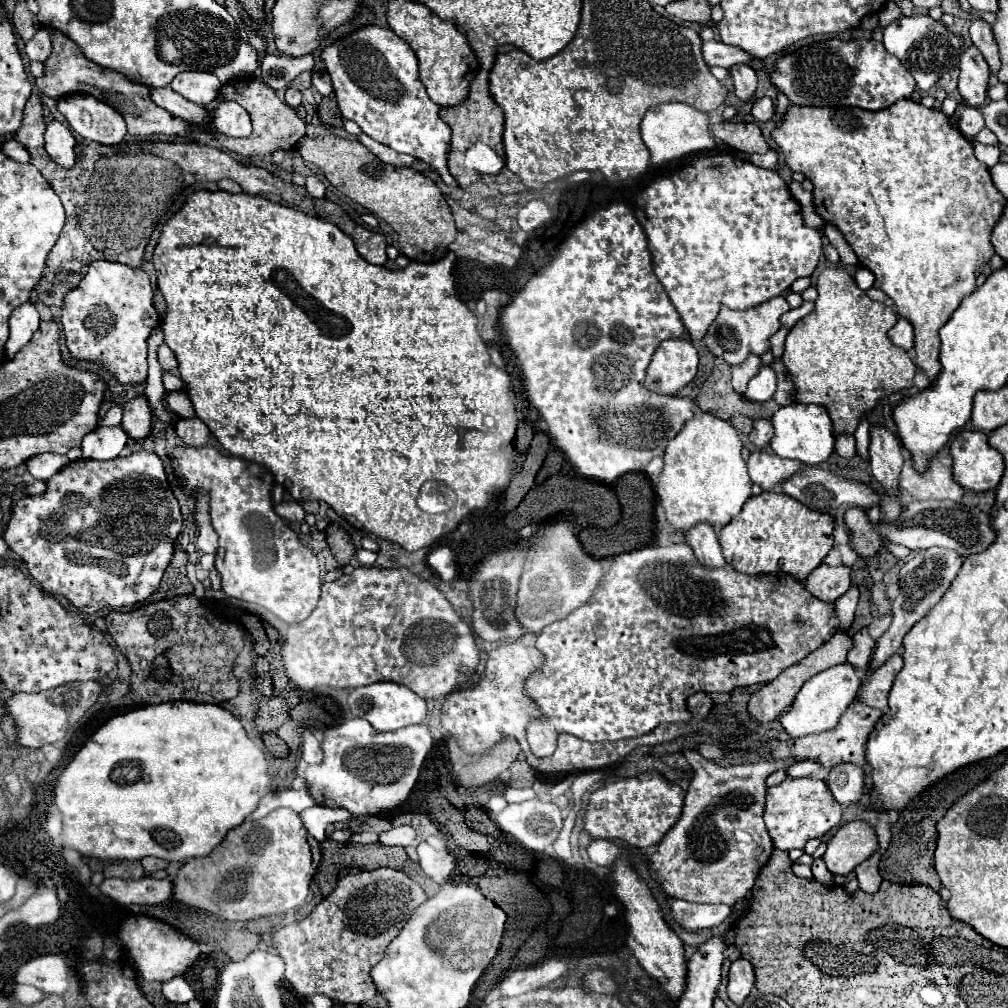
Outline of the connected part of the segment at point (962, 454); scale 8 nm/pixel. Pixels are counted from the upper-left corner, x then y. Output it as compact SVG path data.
M960 430L950 448L954 478L968 490L994 490L1004 474L1004 458L988 444L980 430Z

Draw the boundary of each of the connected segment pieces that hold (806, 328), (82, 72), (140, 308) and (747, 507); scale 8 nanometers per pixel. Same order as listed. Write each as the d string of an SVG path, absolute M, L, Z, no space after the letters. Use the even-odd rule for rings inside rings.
M826 268L816 282L818 300L816 310L796 322L784 342L782 362L792 376L794 400L800 404L818 404L824 406L832 418L832 432L836 434L854 434L862 416L870 414L878 402L894 392L912 388L916 364L906 350L896 348L888 340L888 330L898 322L894 310L882 302L874 302L862 292L856 282L846 274L844 268Z
M48 28L48 32L52 34L52 54L50 58L44 62L44 76L36 80L36 86L50 98L62 98L66 94L74 94L74 92L86 92L92 94L94 98L110 104L114 110L118 110L128 124L128 132L132 136L148 136L148 134L164 134L164 136L186 136L190 132L206 132L212 134L216 140L226 142L230 140L228 136L220 136L220 132L216 132L216 128L212 128L212 124L204 124L204 128L196 126L196 124L188 124L186 120L180 120L178 116L172 116L170 112L166 112L164 108L152 104L150 100L150 92L146 86L136 84L132 80L128 80L124 74L114 72L114 70L106 70L102 66L98 66L96 62L88 60L82 50L62 32Z
M108 260L92 262L80 284L64 296L60 320L66 334L66 346L76 360L104 366L104 370L124 386L136 386L148 378L148 338L150 332L160 326L160 316L154 306L154 288L144 270ZM96 306L104 306L114 314L116 324L112 330L100 330L100 324L92 316Z
M762 492L748 498L740 514L720 528L718 538L728 566L742 574L758 576L784 572L794 578L798 576L798 580L806 580L806 576L822 564L834 546L832 532L834 520L830 514L814 512L798 500L788 498L784 492Z

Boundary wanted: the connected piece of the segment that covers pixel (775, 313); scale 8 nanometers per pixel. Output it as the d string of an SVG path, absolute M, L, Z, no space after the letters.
M776 296L776 300L768 300L756 308L750 310L732 310L732 308L720 308L718 318L708 326L708 332L704 336L704 344L710 348L710 352L718 358L724 358L730 366L736 366L748 358L748 354L764 354L770 348L770 336L780 328L780 316L788 312L790 306L784 296Z

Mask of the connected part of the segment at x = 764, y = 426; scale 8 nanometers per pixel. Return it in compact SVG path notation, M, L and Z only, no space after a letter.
M756 420L754 422L754 430L750 434L750 442L756 446L756 448L766 448L770 444L770 438L772 438L772 424L770 420Z

